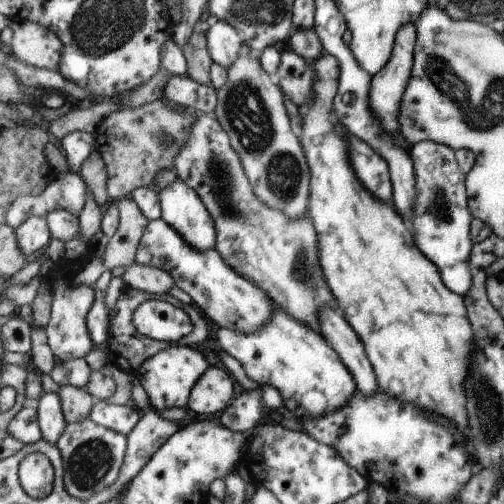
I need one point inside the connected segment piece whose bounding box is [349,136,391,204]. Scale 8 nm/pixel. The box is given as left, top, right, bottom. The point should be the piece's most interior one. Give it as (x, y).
(371, 170)

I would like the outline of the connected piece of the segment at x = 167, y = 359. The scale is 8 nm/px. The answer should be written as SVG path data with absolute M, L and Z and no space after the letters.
M171 346L163 352L157 352L149 360L141 364L141 368L135 372L135 378L141 382L145 394L147 394L147 404L155 412L163 412L167 408L181 408L187 406L191 388L197 384L201 374L209 368L209 362L201 352L189 346Z

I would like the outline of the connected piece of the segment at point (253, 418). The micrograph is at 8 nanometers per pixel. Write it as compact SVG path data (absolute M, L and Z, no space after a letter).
M257 386L255 390L237 390L237 394L231 398L229 406L221 412L217 422L223 428L229 428L231 432L247 436L253 432L253 428L265 422L263 406L265 402L261 386Z

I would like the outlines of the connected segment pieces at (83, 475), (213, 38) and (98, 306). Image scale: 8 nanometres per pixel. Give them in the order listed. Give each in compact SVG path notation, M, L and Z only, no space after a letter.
M87 418L81 422L65 424L55 446L59 448L63 460L65 490L69 490L69 494L85 502L93 492L101 492L105 486L117 480L127 450L127 436L105 426L99 426L97 422Z
M209 20L209 30L205 38L207 38L207 52L213 64L219 64L225 70L233 68L235 60L241 54L241 46L245 42L241 34L227 22Z
M105 270L101 274L101 278L93 286L95 288L95 304L89 310L89 314L87 314L87 330L89 330L91 340L93 340L95 346L99 342L107 342L109 340L109 320L107 320L109 308L105 306L105 292L107 292L109 282L111 282L111 272Z

